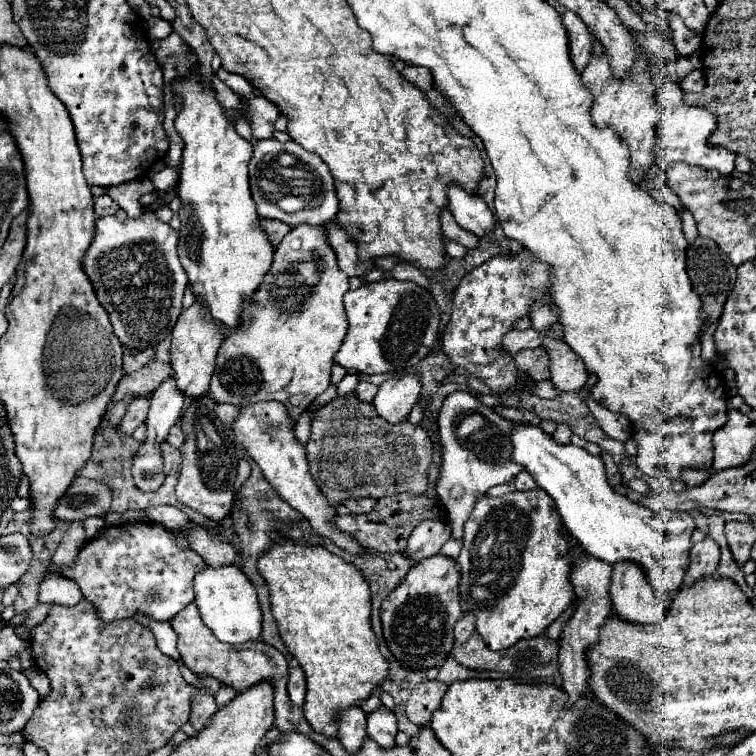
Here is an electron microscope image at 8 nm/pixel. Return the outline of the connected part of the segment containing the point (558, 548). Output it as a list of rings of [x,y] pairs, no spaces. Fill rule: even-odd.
[[[541,488],[529,492],[509,492],[503,498],[483,496],[477,500],[469,520],[465,522],[463,548],[457,558],[461,566],[461,606],[465,614],[475,616],[475,630],[489,650],[505,650],[533,636],[541,636],[573,602],[573,586],[569,584],[571,556],[569,548],[577,542],[561,534],[561,518],[555,502]]]

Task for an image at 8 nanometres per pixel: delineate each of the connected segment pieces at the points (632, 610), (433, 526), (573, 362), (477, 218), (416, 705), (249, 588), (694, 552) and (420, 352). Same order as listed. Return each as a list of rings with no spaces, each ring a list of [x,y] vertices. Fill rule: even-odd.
[[[633,562],[613,566],[609,596],[613,614],[631,624],[657,624],[667,610],[667,604],[657,598],[641,568]]]
[[[425,520],[421,522],[409,536],[405,556],[415,566],[417,562],[439,554],[441,546],[451,536],[451,524],[449,522],[437,522],[437,520]]]
[[[545,336],[543,348],[549,352],[551,382],[555,390],[581,390],[587,382],[587,370],[583,360],[563,340],[553,340],[553,336]]]
[[[453,186],[449,188],[449,210],[461,228],[479,238],[491,238],[495,216],[481,196],[467,194],[463,188]]]
[[[439,680],[421,682],[413,690],[413,694],[407,702],[407,708],[405,708],[407,718],[417,726],[427,726],[431,720],[431,714],[439,708],[445,692],[447,692],[447,686]]]
[[[237,564],[211,568],[207,566],[195,576],[195,604],[201,620],[221,642],[251,642],[261,638],[261,608],[257,602],[255,586],[247,580]]]
[[[705,538],[691,548],[691,566],[685,576],[685,586],[695,584],[701,578],[713,576],[719,564],[719,546],[713,542],[713,538]]]
[[[381,280],[373,284],[363,284],[359,290],[349,290],[345,294],[345,314],[347,314],[347,336],[335,354],[333,362],[343,366],[347,372],[361,372],[361,374],[383,374],[383,372],[407,372],[409,368],[417,366],[433,348],[439,330],[439,308],[433,296],[413,284],[413,282],[399,282],[399,280]]]

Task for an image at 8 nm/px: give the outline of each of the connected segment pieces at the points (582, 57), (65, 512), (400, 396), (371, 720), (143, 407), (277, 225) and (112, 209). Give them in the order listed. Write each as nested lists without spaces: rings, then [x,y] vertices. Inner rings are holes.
[[[563,14],[561,22],[563,22],[563,26],[567,30],[567,36],[569,36],[569,54],[571,54],[573,66],[579,72],[583,72],[585,66],[589,64],[591,48],[593,48],[589,30],[581,22],[581,18],[577,18],[577,14]]]
[[[77,476],[71,488],[59,500],[55,516],[59,520],[85,520],[89,516],[105,518],[109,508],[111,508],[109,484]]]
[[[413,374],[387,380],[385,384],[379,386],[377,396],[373,398],[377,416],[389,420],[389,424],[403,422],[409,416],[411,408],[415,406],[419,392],[421,392],[421,382]]]
[[[381,706],[367,714],[367,736],[375,740],[381,748],[395,746],[395,734],[397,734],[397,720],[389,708]]]
[[[135,398],[135,400],[131,400],[131,404],[129,404],[129,408],[127,408],[123,420],[119,422],[117,430],[119,430],[121,434],[129,434],[129,436],[131,436],[133,430],[135,430],[139,424],[145,422],[147,410],[149,410],[149,400],[145,400],[145,398]]]
[[[261,220],[261,226],[267,232],[267,236],[273,242],[273,246],[277,246],[283,240],[283,236],[291,230],[285,222],[279,222],[279,220]]]
[[[99,196],[99,198],[95,198],[95,214],[97,216],[111,216],[111,214],[115,214],[119,210],[119,206],[117,206],[117,202],[111,198],[111,196]]]

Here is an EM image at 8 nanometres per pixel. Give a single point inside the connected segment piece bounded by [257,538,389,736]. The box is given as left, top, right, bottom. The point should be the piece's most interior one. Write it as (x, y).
(321, 604)

